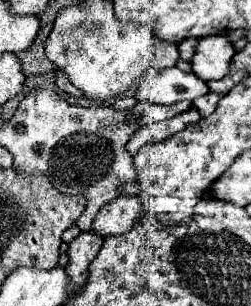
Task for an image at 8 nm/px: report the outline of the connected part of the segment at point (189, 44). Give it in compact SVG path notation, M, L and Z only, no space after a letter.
M187 40L187 42L181 42L179 46L179 56L183 58L183 60L187 60L187 62L191 62L191 58L193 58L193 54L195 54L195 48L197 48L197 40Z

